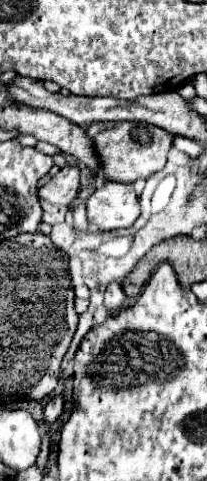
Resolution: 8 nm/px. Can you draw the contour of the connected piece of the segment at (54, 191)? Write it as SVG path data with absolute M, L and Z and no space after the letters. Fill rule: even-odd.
M77 165L63 167L55 177L51 177L49 183L45 183L39 189L39 197L45 199L45 201L49 201L49 203L65 205L67 207L77 197L77 191L81 187L79 177L81 177L81 173L79 173Z

